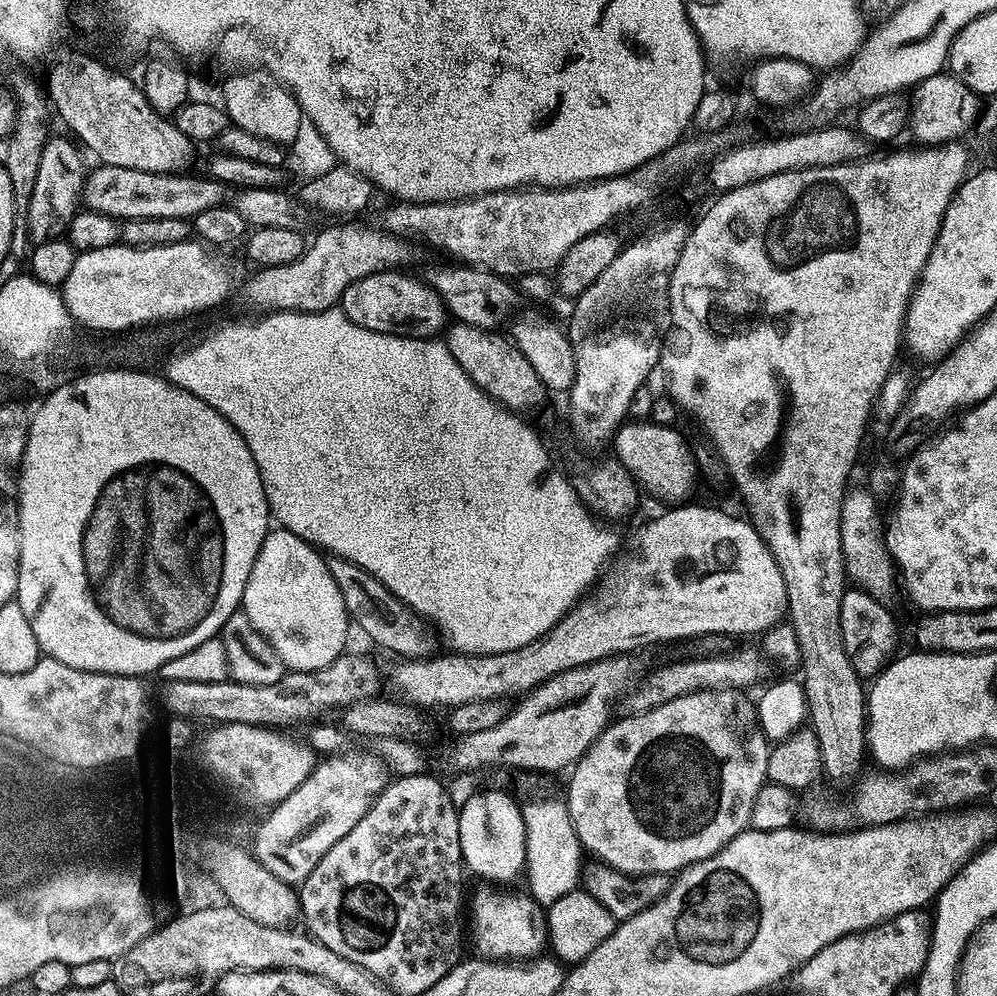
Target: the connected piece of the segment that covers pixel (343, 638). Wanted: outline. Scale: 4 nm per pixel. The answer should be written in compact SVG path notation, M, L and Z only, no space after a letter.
M273 527L266 539L262 542L262 550L258 550L258 558L254 562L254 570L250 570L250 578L246 582L246 590L242 601L242 611L250 618L250 622L259 632L272 643L278 655L284 659L285 665L293 672L317 672L330 666L338 657L345 655L348 644L348 628L350 617L346 610L346 602L342 602L342 590L338 590L338 582L334 582L334 574L330 574L327 559L316 553L317 549L303 536L289 532L287 528Z

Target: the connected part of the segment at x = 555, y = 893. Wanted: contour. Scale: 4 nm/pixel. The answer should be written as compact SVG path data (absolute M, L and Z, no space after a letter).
M524 824L526 826L526 880L528 876L528 888L530 896L541 909L547 908L562 894L570 894L577 891L578 885L582 880L582 863L580 859L585 859L586 853L580 847L580 839L574 830L574 826L568 828L568 824Z

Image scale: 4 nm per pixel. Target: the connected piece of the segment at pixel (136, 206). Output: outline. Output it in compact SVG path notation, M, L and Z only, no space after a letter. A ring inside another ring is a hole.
M100 164L84 181L83 201L93 212L108 213L125 220L134 217L195 219L195 216L214 206L225 205L233 197L231 185L214 180L207 174L180 176L174 172L126 170L126 166Z

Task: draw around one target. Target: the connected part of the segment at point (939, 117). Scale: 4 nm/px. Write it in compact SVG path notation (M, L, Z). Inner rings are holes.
M937 74L926 78L923 82L911 89L910 96L912 101L906 104L906 128L912 131L912 136L924 146L935 146L938 144L947 144L956 142L961 139L960 135L967 130L971 124L977 123L978 117L981 115L981 105L976 105L978 101L977 93L971 92L959 78L951 74Z

